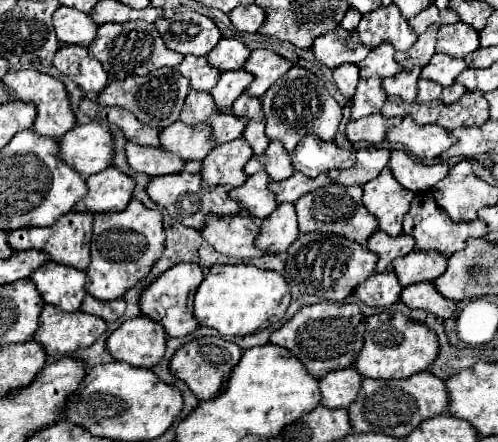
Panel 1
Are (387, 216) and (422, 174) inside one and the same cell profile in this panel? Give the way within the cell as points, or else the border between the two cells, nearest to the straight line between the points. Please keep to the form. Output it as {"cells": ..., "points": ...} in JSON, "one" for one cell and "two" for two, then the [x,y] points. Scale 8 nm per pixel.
{"cells":"two","points":[[388,166],[393,178],[402,187],[415,194]]}

